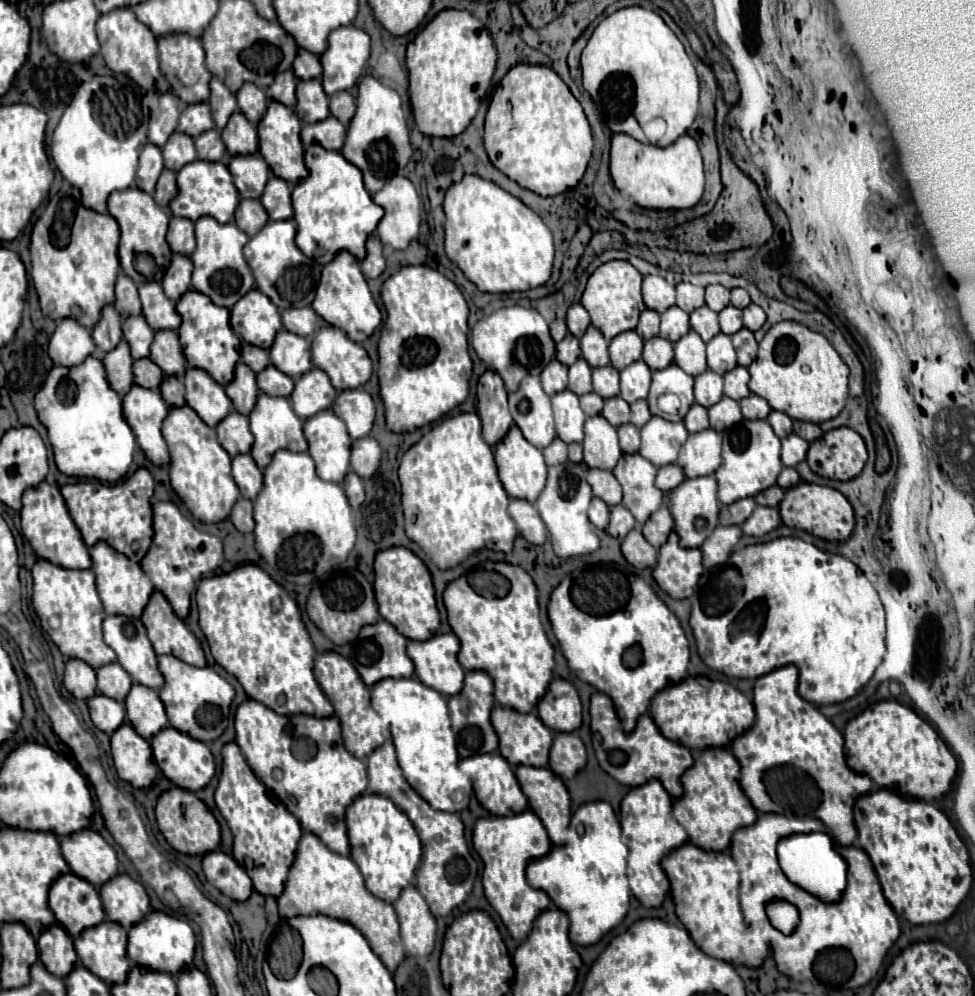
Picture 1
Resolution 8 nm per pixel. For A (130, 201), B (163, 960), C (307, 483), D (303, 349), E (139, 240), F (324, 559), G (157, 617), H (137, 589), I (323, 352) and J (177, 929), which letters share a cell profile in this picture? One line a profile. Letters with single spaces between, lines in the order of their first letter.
A E
B J
C F
D
G
H
I

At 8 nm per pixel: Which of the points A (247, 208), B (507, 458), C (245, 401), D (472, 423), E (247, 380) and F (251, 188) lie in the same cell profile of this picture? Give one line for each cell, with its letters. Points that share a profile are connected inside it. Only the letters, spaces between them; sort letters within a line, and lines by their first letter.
A
B
C E
D
F

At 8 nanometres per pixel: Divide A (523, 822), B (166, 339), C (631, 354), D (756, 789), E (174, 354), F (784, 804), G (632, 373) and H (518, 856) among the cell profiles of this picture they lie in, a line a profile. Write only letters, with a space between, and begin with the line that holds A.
A H
B E
C
D F
G

